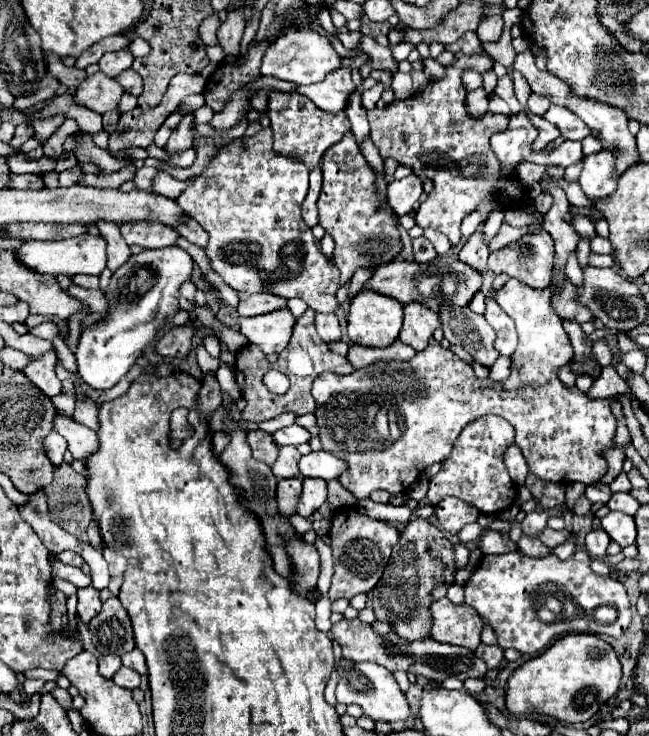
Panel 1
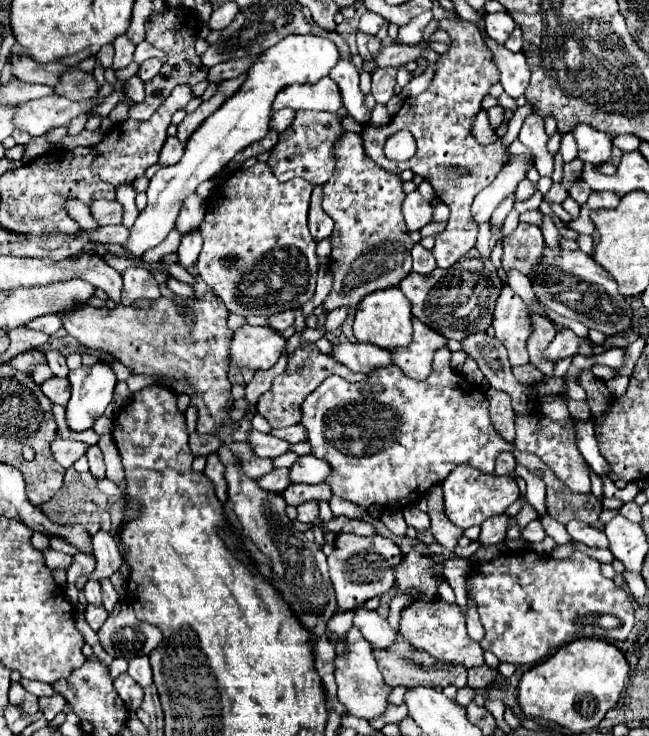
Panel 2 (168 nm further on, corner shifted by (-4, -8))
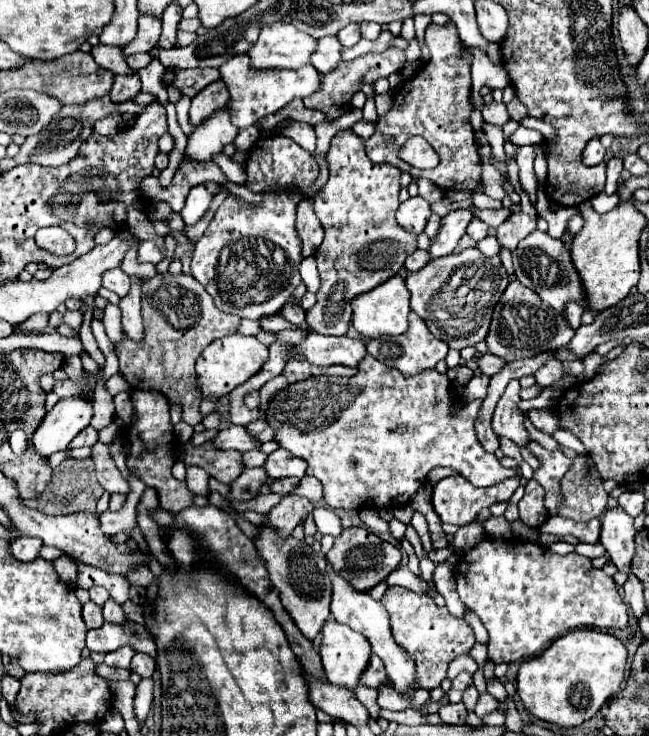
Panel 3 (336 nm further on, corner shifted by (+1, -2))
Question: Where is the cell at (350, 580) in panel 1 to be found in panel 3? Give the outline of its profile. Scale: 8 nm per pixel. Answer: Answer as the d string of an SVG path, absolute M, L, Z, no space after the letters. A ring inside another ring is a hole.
M347 528L337 538L333 548L327 554L327 562L335 566L335 570L347 578L355 590L367 592L385 580L401 562L401 550L389 542L383 542L379 536L371 534L367 528Z

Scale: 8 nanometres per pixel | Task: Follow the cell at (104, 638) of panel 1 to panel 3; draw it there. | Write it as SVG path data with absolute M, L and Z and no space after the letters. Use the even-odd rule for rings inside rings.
M105 622L101 628L87 632L87 648L91 652L107 654L107 652L117 650L123 644L133 646L137 652L151 654L151 658L155 658L157 654L157 646L153 638L149 636L147 628L135 622L125 622L125 624Z

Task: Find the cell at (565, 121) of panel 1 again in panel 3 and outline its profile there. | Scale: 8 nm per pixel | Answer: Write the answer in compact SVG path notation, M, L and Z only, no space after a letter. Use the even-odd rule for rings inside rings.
M593 138L583 150L583 164L585 166L597 166L603 162L603 158L605 158L605 148L601 146L599 138Z

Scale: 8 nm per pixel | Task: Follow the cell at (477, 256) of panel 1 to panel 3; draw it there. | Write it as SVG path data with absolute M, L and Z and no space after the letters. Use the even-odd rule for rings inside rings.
M473 218L471 222L469 222L469 226L467 226L467 234L473 238L473 240L481 240L481 238L485 238L487 236L487 224L485 222L481 222L479 218Z

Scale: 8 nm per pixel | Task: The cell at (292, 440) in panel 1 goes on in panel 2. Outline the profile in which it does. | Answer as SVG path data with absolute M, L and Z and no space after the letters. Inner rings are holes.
M250 430L248 442L254 446L254 452L262 458L276 458L280 454L290 452L290 446L292 446L286 440L280 440L272 434L262 434L262 432L256 432L256 430Z

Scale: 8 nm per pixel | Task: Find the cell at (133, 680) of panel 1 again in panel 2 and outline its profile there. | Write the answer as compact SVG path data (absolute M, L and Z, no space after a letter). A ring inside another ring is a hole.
M126 672L120 674L120 676L114 680L114 688L116 688L116 692L120 694L120 698L124 700L126 708L128 708L130 712L134 712L136 708L140 708L142 698L144 698L144 690L142 690L140 684L136 684Z

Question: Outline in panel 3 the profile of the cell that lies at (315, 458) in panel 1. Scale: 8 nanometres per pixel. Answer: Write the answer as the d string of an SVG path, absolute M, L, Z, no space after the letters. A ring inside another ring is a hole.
M275 450L273 454L267 456L263 468L265 468L265 472L271 480L287 478L287 476L303 478L305 470L307 470L307 462L301 460L301 458L291 456L287 450Z

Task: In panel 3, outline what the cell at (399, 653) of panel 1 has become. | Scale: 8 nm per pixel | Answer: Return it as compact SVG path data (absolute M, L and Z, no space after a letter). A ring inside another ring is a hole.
M371 656L369 658L369 664L367 664L367 670L363 672L363 678L359 680L361 684L365 686L371 686L371 688L379 688L383 684L383 678L385 678L385 670L383 670L383 662L379 656Z

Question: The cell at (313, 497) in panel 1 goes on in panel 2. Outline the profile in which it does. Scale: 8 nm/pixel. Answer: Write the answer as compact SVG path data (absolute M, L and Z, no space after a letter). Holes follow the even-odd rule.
M304 502L298 506L298 520L312 524L318 518L318 502Z

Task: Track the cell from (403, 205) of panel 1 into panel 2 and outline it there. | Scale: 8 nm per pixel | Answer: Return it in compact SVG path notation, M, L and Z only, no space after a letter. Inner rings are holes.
M418 190L406 194L402 202L402 216L406 220L408 230L420 230L432 220L432 206L422 198Z

